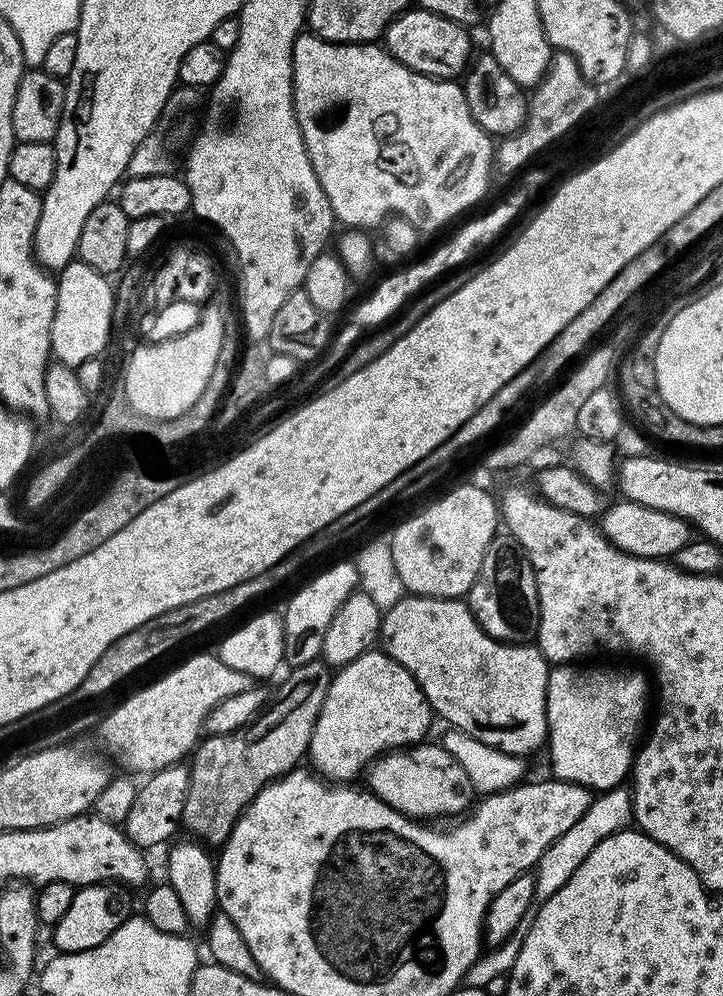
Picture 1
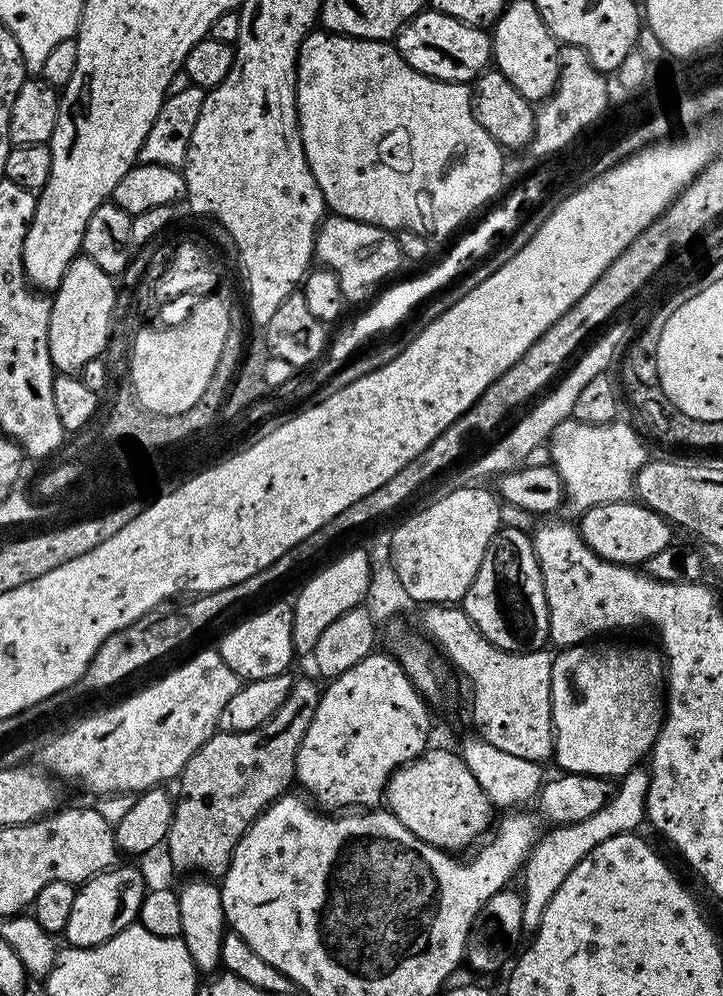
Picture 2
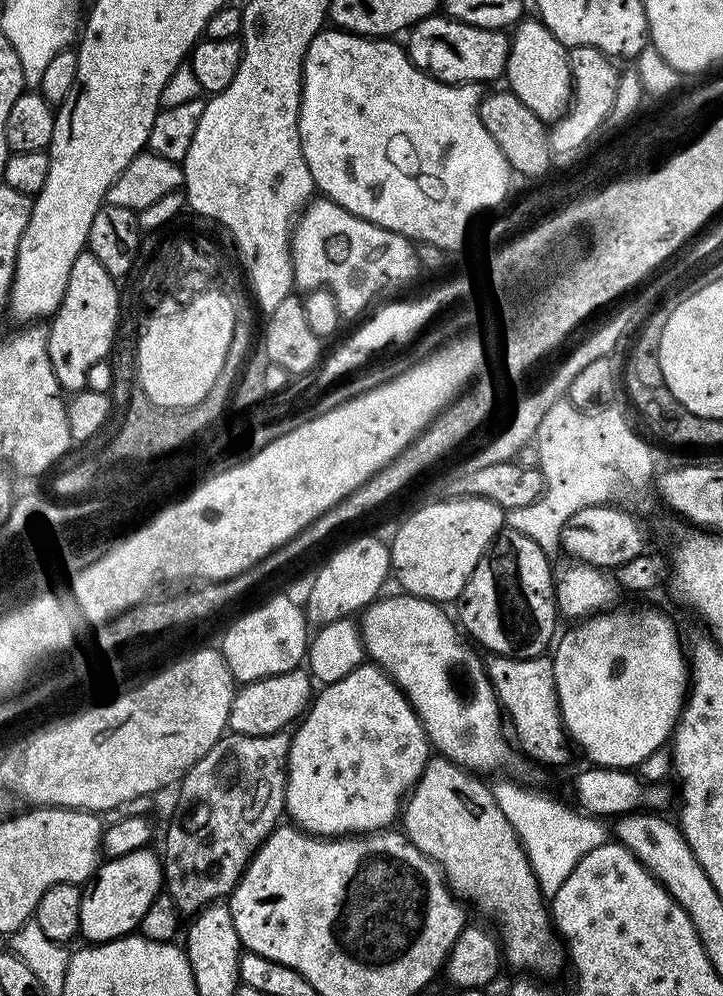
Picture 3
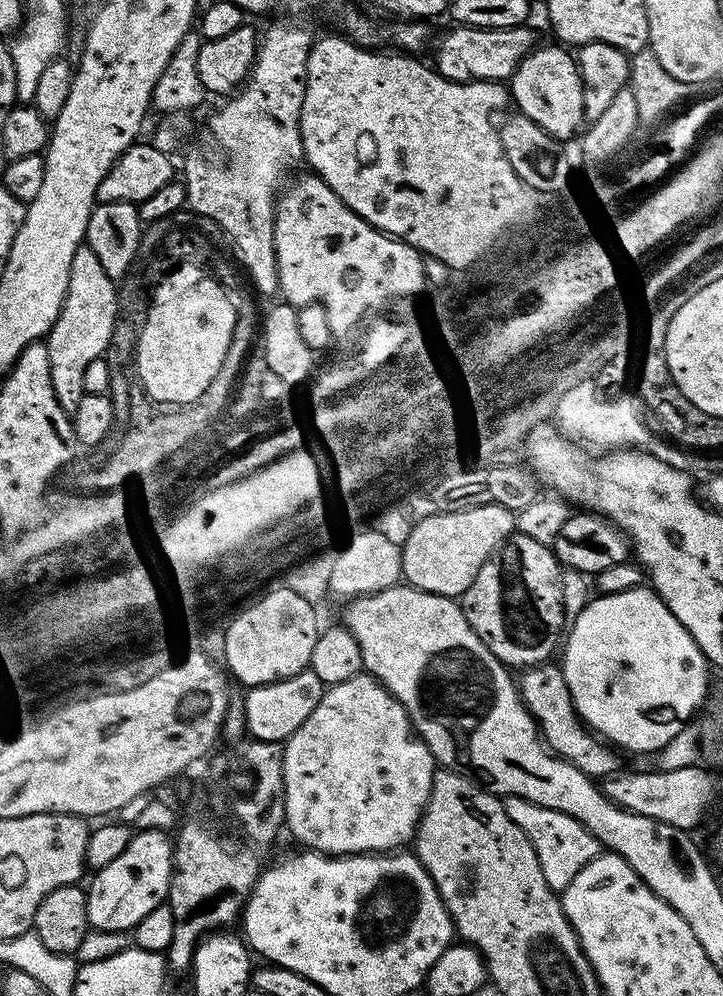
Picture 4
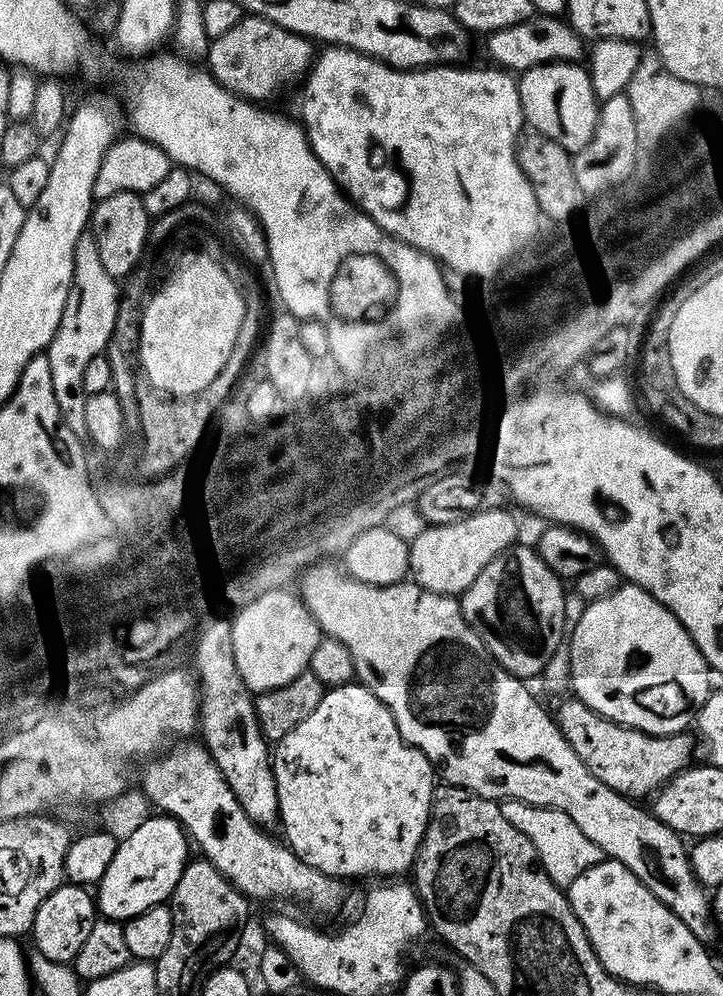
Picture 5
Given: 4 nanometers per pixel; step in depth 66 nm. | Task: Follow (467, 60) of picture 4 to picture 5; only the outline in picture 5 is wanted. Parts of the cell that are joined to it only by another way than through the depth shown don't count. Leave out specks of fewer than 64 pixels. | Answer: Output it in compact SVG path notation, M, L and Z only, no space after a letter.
M533 15L532 18L514 26L487 35L486 50L495 65L507 71L521 73L534 65L550 63L573 63L584 54L584 40L572 26L561 17Z

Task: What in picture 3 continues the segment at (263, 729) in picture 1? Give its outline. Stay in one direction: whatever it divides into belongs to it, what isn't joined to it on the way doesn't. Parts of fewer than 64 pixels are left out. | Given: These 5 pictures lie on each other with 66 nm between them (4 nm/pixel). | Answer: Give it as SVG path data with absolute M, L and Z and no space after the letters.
M287 731L266 734L265 736L238 736L225 734L220 737L219 742L185 774L184 779L179 781L180 797L176 800L176 809L172 812L172 821L168 824L168 833L164 836L164 852L162 851L162 867L164 870L164 884L166 895L176 903L176 909L181 914L196 914L210 904L223 901L231 896L236 888L240 875L248 869L248 862L252 853L257 852L260 844L281 823L280 815L285 815L284 799L286 798L286 786L288 785L288 755L292 745L291 735Z

